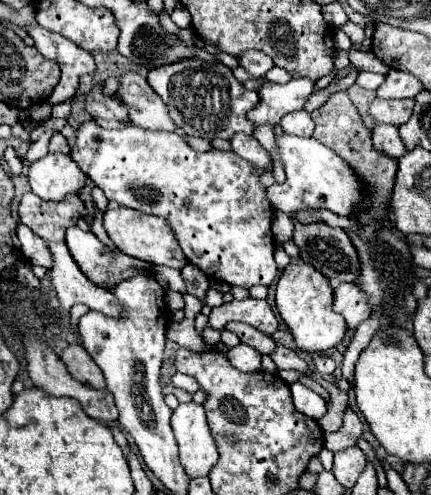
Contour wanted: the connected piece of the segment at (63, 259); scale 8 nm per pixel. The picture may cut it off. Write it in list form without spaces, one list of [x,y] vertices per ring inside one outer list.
[[[47,243],[55,265],[51,267],[51,283],[57,291],[59,305],[63,311],[69,311],[71,305],[83,303],[89,309],[101,312],[107,317],[119,319],[123,315],[123,305],[111,291],[93,285],[75,265],[69,249],[63,243]]]

